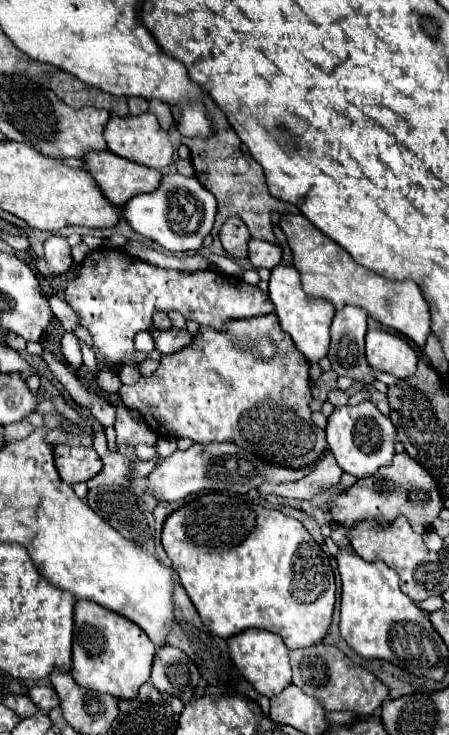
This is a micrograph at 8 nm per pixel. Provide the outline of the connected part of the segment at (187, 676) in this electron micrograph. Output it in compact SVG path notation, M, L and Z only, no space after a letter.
M167 646L155 654L151 684L167 696L175 696L181 702L189 702L201 682L195 664L185 656L185 652Z

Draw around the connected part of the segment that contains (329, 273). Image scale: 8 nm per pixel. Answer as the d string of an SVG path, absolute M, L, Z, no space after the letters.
M303 214L283 216L281 230L285 232L287 242L291 246L293 266L301 274L303 290L311 298L329 300L335 306L335 310L341 310L347 304L359 306L367 310L367 314L377 322L381 322L383 326L413 340L419 348L425 346L427 336L431 334L431 316L429 316L429 306L419 286L413 280L405 280L405 282L385 280L373 270L357 264L349 256L349 252L345 252L337 242L333 242L323 232L319 232Z

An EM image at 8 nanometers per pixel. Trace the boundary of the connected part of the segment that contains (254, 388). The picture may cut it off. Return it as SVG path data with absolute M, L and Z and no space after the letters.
M275 314L241 320L243 332L253 322L253 338L267 332L277 344L273 360L255 360L233 346L231 330L217 332L201 326L193 344L173 356L163 356L151 376L141 376L133 386L121 386L119 396L129 410L137 410L149 428L161 436L189 438L199 444L237 442L239 448L275 466L303 470L313 466L327 450L325 430L311 420L309 362L281 330Z

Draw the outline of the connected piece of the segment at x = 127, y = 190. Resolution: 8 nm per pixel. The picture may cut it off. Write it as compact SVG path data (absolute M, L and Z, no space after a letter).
M109 150L87 152L83 160L85 170L89 170L103 194L119 208L137 194L149 194L157 190L163 180L161 170L129 162Z

